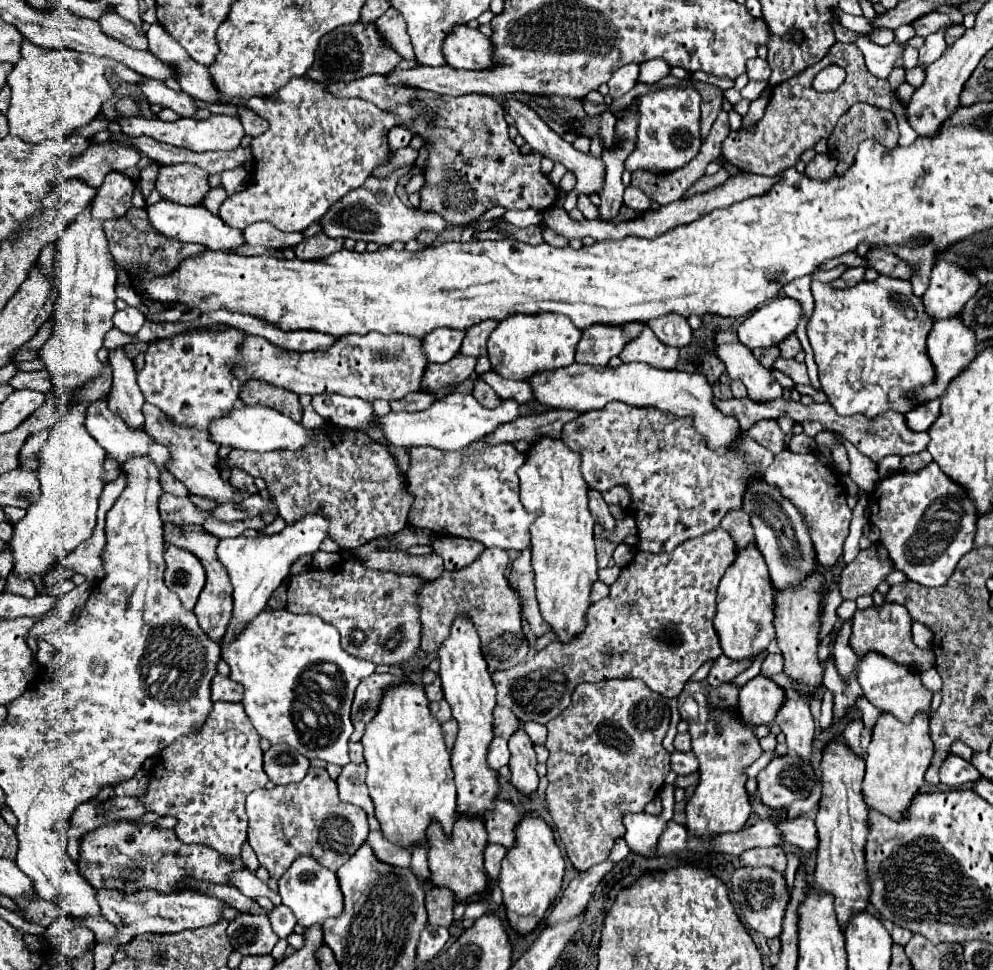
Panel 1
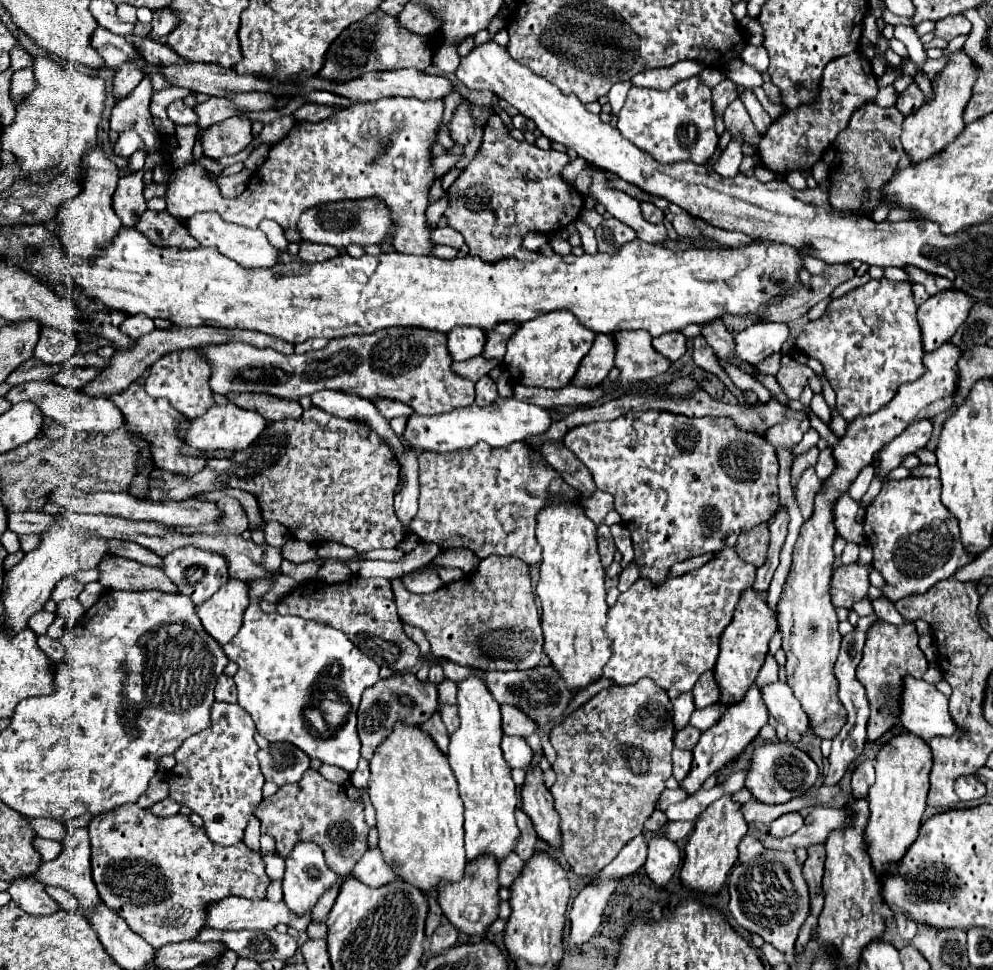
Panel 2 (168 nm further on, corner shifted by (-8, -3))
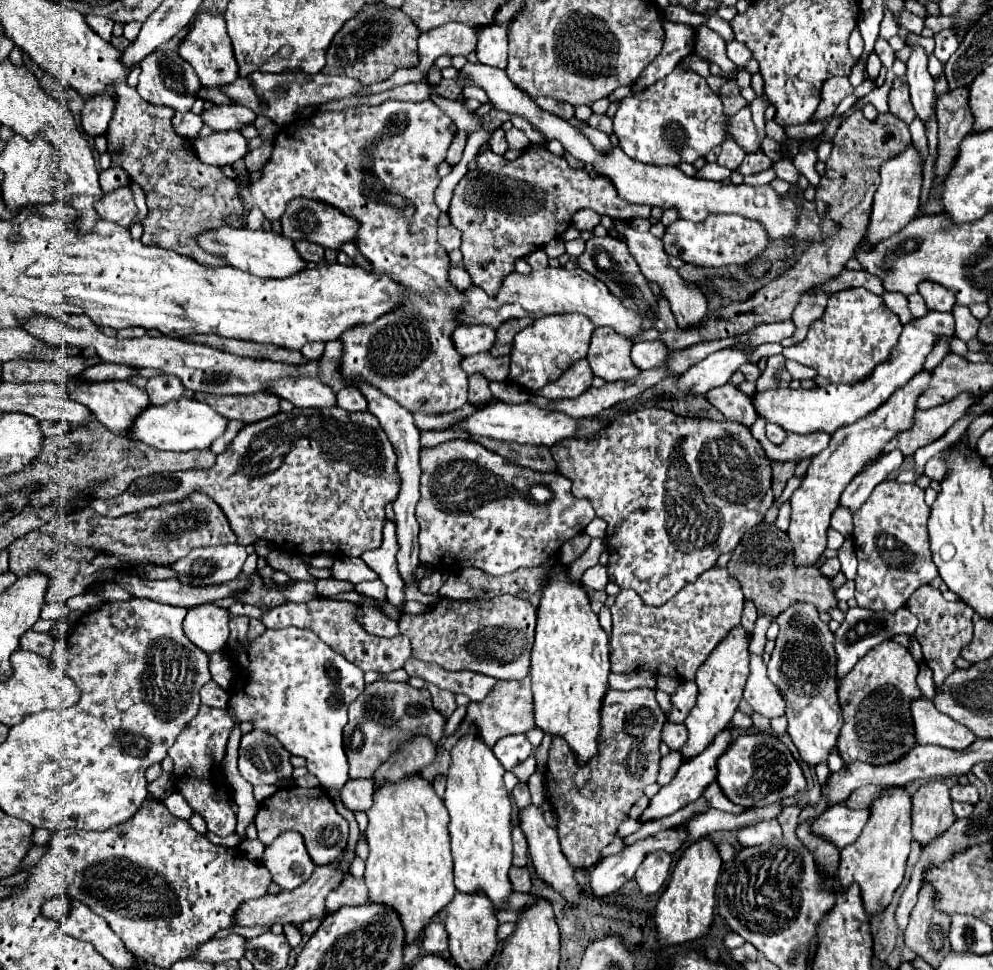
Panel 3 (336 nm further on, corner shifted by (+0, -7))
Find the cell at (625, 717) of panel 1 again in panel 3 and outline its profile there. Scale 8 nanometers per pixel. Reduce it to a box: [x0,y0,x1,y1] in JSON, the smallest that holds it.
[547,689,665,869]

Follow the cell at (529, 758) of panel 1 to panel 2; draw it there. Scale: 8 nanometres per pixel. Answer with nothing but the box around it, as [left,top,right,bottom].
[521,767,561,849]

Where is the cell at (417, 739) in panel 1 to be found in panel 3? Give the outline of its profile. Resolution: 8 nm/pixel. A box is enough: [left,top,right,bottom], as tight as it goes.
[365,773,457,943]

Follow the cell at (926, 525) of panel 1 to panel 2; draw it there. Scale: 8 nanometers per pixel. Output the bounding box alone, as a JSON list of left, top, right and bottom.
[863,477,973,603]

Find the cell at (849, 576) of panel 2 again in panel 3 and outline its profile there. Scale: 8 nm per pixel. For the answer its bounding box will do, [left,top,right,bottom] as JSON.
[727,523,837,617]

